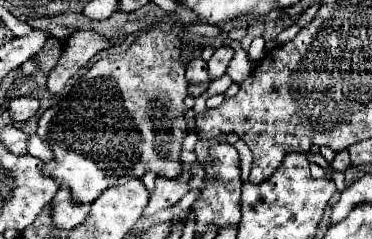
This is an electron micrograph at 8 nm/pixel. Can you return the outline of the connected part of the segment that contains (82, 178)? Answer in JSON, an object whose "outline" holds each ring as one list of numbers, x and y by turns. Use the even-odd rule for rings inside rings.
{"outline":[[155,27,137,37,127,51,95,61,73,85,69,95,39,117,37,135,45,139,55,153,53,161,49,161,43,169,45,175,53,177,57,183,69,185,75,199,81,203,93,203,105,189,117,187,127,179,141,179,147,171,165,179,179,175,181,149,187,135,187,107,183,99,187,97,189,87,189,81,185,79,187,63,181,59,181,45,181,37],[93,159,105,159,105,171]]}

